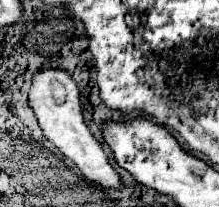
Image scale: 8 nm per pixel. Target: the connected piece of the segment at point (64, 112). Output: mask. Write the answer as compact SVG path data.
M47 69L47 71L39 71L33 77L33 85L29 91L29 103L39 119L39 125L45 133L45 137L67 157L71 159L79 171L83 173L83 177L103 189L113 187L117 191L123 189L123 181L121 175L113 169L113 165L109 163L107 155L103 153L103 145L91 135L89 127L83 121L83 113L81 113L81 101L79 101L79 89L75 85L75 81L59 69Z

